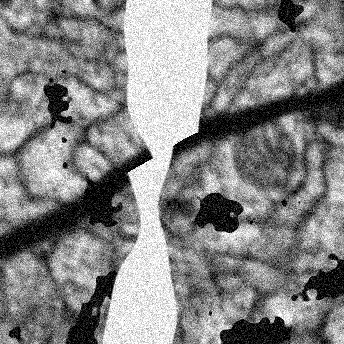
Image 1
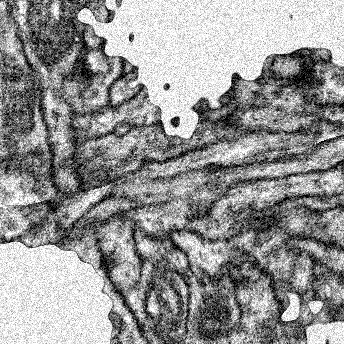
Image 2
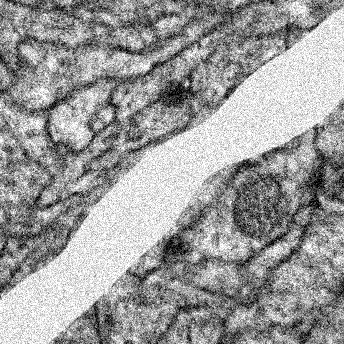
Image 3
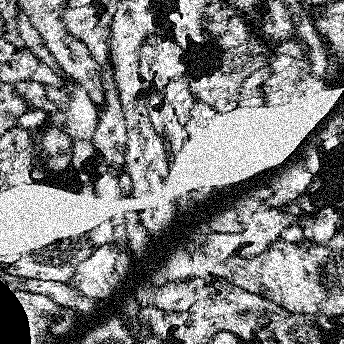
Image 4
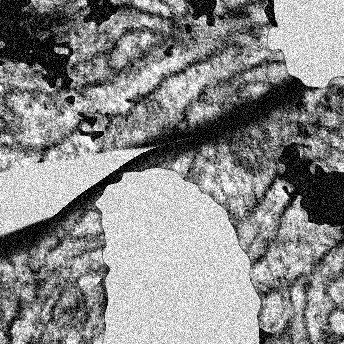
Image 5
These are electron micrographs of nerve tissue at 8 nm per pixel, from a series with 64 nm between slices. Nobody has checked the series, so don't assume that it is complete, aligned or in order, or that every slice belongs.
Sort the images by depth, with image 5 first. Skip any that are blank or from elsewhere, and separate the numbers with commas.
5, 3, 1, 4, 2

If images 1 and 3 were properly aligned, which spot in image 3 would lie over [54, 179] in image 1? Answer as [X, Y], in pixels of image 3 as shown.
[71, 131]

